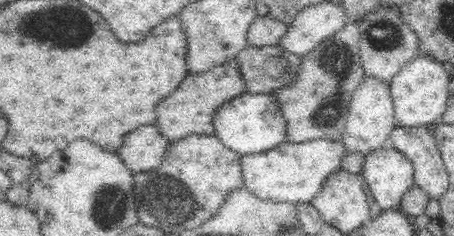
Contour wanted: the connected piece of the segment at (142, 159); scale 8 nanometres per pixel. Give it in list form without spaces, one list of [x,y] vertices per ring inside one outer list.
[[[145,123],[126,135],[118,151],[132,171],[138,173],[160,167],[172,142],[157,123]]]

